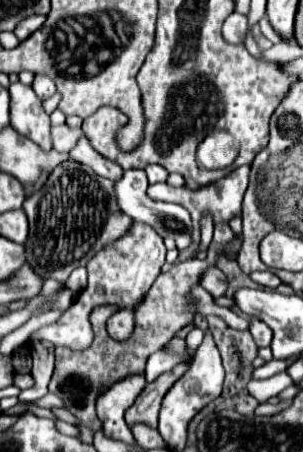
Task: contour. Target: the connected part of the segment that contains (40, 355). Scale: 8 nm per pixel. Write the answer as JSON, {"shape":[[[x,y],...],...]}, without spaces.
{"shape":[[[34,340],[30,344],[30,348],[32,348],[32,360],[34,360],[32,376],[34,376],[36,384],[32,388],[20,392],[18,398],[24,402],[36,402],[38,398],[48,394],[48,382],[50,382],[50,376],[54,370],[54,346],[50,342]]]}

